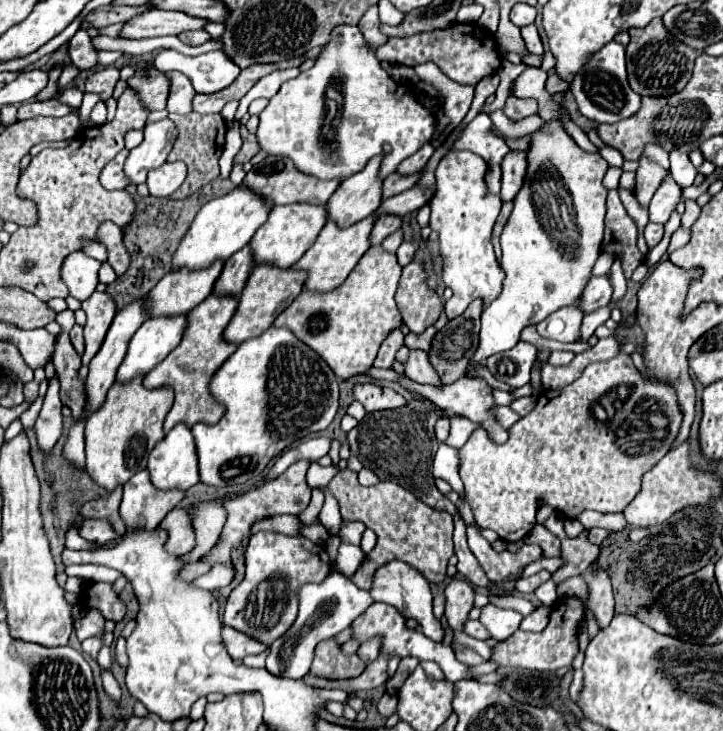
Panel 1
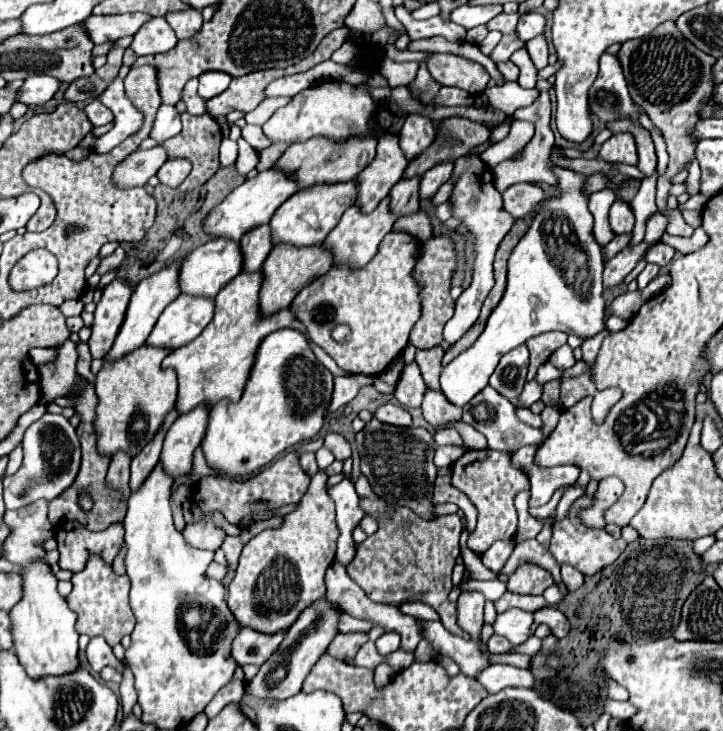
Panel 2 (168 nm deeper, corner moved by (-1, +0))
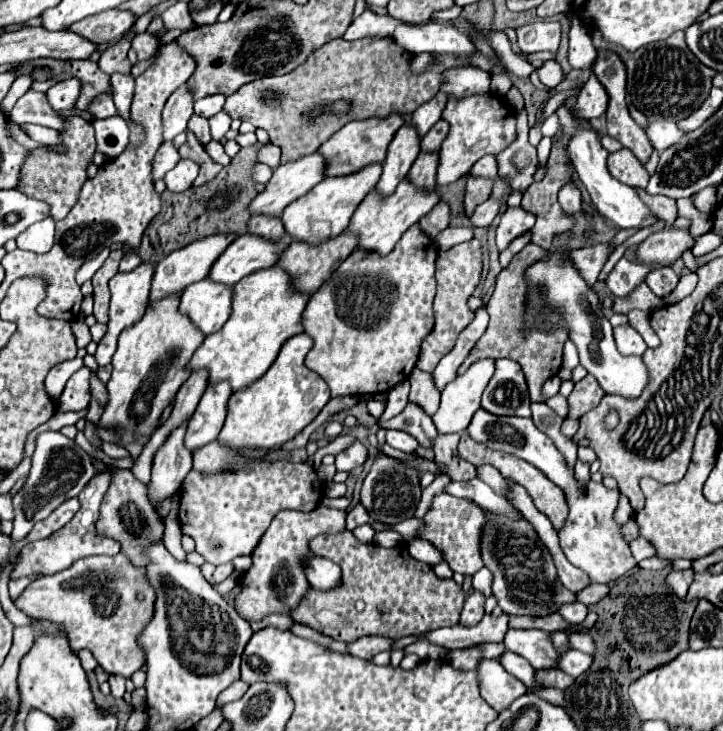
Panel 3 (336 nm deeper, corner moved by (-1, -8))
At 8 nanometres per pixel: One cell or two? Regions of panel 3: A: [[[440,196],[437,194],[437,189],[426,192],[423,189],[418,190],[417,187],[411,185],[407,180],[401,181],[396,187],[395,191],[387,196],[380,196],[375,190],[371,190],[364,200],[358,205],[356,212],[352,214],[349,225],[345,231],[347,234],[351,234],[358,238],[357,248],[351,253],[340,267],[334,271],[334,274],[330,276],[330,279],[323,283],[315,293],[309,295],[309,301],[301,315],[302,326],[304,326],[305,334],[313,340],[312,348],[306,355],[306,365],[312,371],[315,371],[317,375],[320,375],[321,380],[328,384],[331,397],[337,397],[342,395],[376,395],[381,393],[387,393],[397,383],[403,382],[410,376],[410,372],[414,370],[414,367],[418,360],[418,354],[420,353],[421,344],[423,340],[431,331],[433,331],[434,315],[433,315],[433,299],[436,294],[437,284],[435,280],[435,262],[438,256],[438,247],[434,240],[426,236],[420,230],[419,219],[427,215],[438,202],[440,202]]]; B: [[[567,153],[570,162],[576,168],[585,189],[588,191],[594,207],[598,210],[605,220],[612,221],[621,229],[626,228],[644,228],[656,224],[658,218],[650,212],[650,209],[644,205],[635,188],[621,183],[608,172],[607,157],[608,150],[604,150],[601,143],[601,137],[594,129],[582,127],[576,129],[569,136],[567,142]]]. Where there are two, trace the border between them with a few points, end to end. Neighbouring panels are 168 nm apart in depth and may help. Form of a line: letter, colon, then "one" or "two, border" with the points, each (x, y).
A: two, border (418, 224), (412, 224), (386, 254), (356, 249)
B: one

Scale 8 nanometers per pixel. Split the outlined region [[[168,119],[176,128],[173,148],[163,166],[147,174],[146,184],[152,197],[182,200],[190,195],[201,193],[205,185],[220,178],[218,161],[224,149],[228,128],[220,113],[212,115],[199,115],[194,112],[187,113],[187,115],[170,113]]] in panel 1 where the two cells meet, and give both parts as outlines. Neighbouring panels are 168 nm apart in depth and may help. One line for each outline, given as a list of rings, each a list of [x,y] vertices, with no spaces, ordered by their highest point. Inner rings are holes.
[[[194,112],[187,113],[187,115],[170,113],[168,119],[175,125],[176,139],[166,162],[181,161],[185,163],[188,169],[185,182],[181,184],[178,191],[172,193],[170,199],[182,200],[190,195],[201,193],[205,185],[220,178],[218,161],[224,149],[224,140],[226,140],[228,128],[220,113],[212,115],[199,115]]]
[[[181,161],[165,162],[147,174],[146,184],[152,197],[170,197],[185,182],[187,166]]]

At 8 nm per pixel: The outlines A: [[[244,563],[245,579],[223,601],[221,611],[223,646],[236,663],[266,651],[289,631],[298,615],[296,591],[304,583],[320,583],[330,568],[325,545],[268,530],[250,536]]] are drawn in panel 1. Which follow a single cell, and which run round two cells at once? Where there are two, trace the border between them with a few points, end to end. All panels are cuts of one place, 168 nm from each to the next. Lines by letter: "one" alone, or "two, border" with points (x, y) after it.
A: two, border (222, 626), (231, 626), (268, 646)

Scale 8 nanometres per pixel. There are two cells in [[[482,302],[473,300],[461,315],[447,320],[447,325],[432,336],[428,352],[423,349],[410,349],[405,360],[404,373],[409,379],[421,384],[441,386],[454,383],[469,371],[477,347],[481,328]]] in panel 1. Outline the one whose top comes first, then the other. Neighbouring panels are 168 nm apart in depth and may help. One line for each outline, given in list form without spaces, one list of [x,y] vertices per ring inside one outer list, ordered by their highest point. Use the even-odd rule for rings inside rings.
[[[479,299],[473,300],[461,315],[448,319],[447,325],[432,336],[430,348],[428,348],[428,359],[442,385],[454,383],[469,371],[470,362],[479,346],[482,310],[482,302]]]
[[[410,349],[403,364],[405,376],[416,383],[441,386],[440,379],[428,359],[428,352],[423,349]]]

